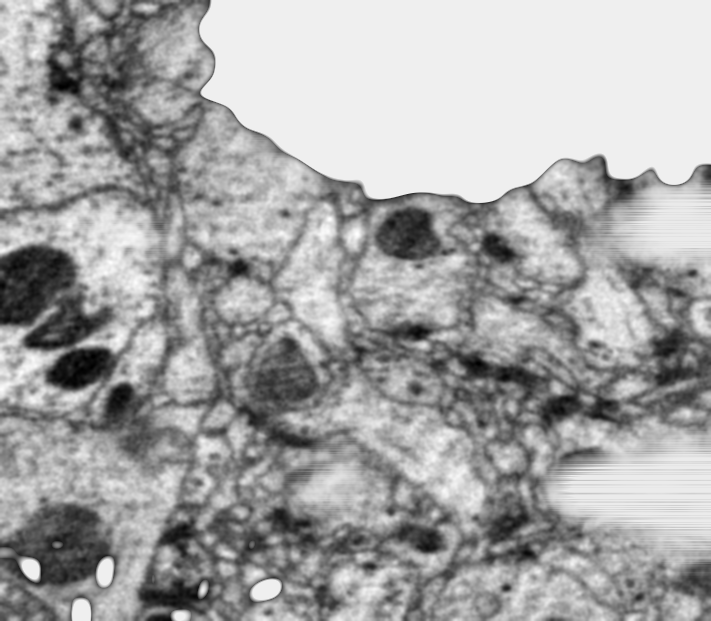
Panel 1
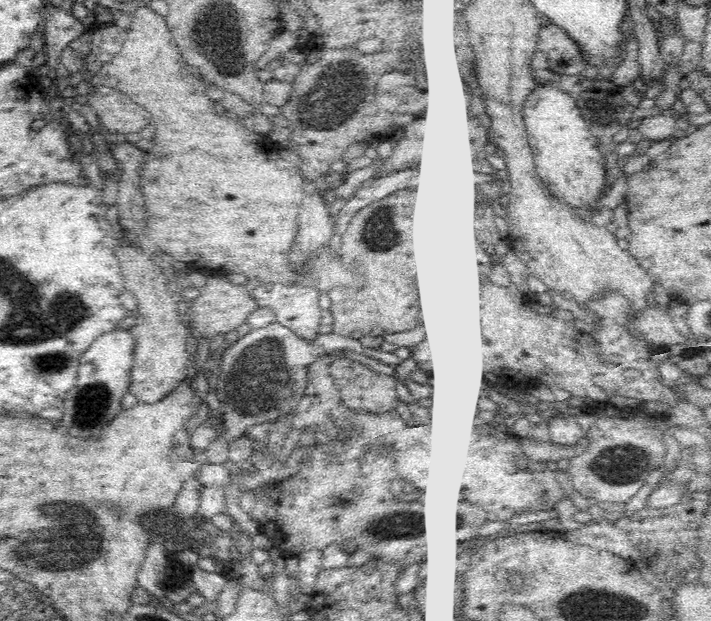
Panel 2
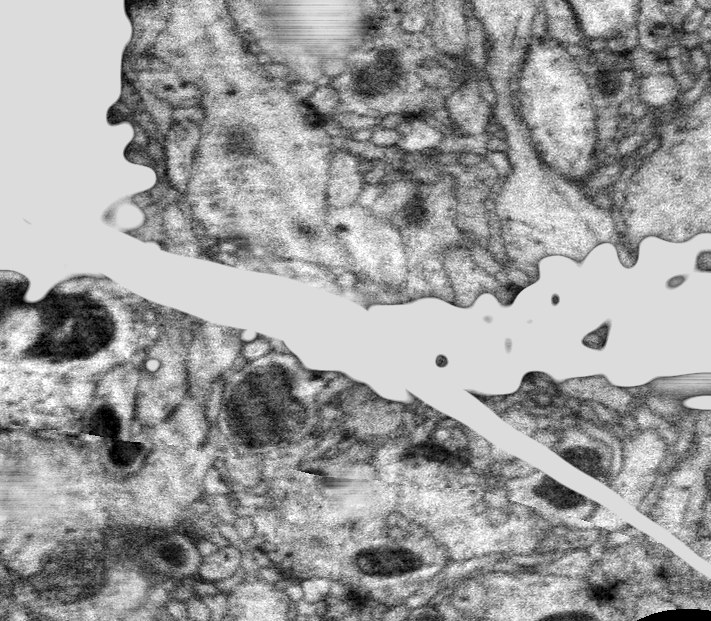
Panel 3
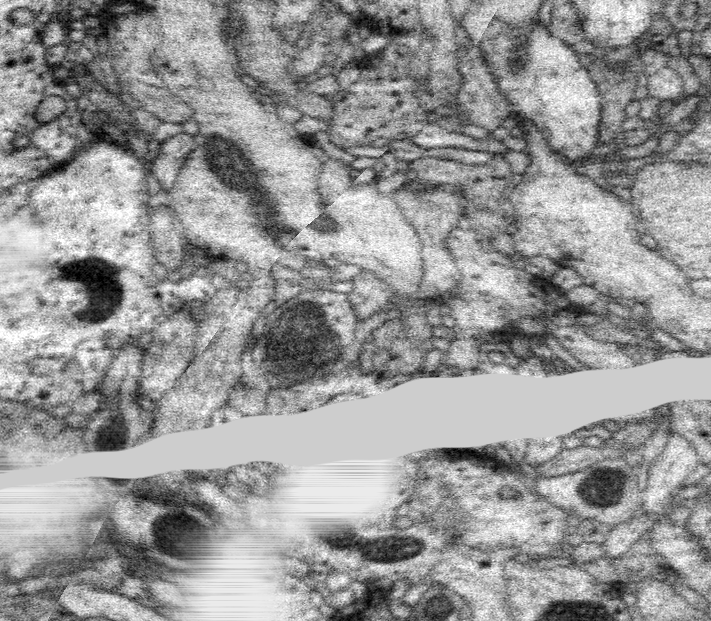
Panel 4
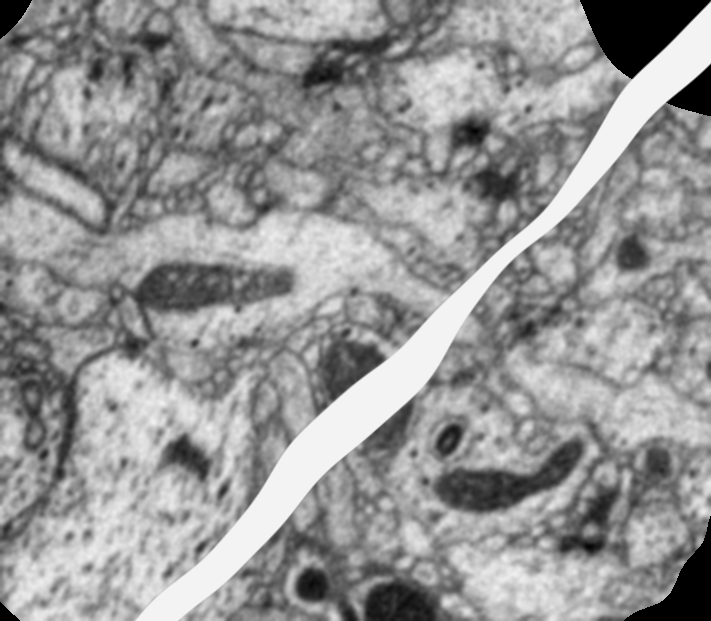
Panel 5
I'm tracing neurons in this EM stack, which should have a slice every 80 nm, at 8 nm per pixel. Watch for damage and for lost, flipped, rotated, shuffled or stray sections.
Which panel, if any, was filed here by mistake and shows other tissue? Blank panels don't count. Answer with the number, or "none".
none

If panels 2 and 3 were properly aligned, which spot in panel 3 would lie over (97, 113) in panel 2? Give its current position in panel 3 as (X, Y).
(142, 87)

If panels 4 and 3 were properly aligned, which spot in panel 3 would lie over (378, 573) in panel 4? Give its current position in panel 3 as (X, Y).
(363, 588)

